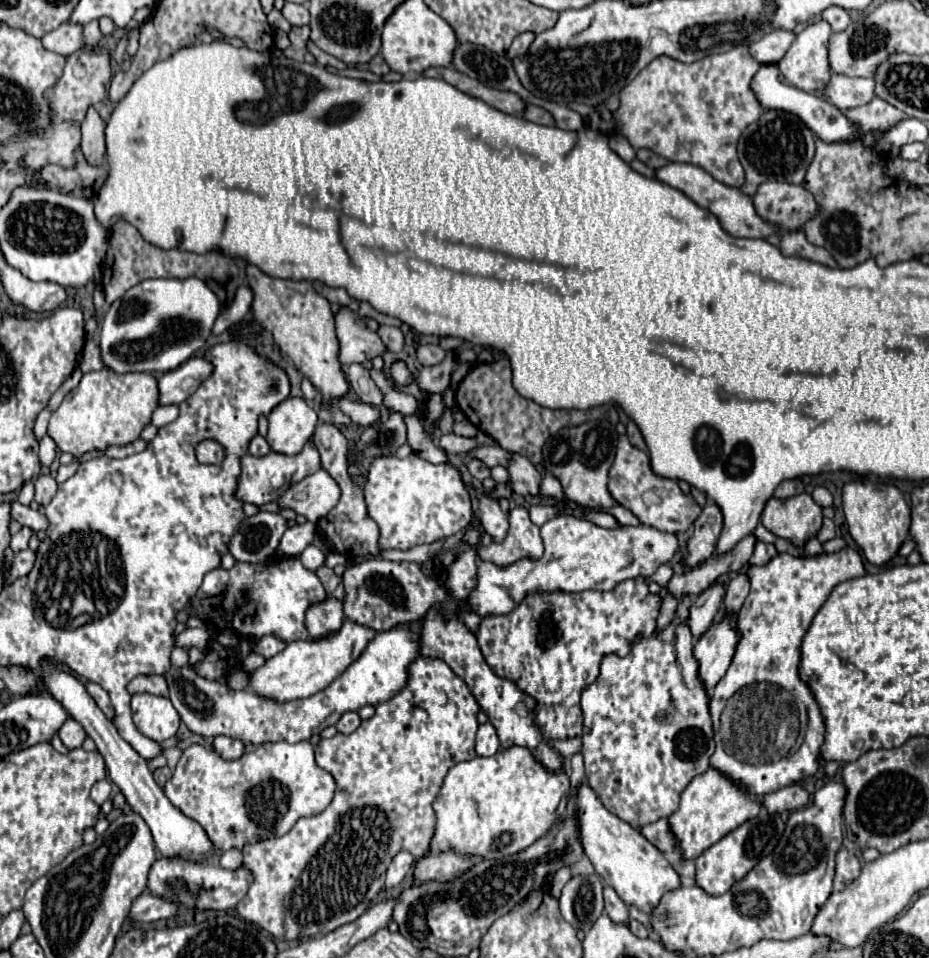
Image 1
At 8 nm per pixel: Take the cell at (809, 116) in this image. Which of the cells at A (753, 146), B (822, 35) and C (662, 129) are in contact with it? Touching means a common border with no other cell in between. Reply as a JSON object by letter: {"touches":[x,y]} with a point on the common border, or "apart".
{"A":{"touches":[797,116]},"B":{"touches":[797,87]},"C":{"touches":[755,92]}}

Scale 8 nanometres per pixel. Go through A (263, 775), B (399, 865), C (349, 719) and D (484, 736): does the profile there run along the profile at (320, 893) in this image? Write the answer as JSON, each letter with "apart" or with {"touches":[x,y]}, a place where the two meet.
{"A":{"touches":[303,816]},"B":{"touches":[391,861]},"C":{"touches":[350,732]},"D":{"touches":[474,741]}}

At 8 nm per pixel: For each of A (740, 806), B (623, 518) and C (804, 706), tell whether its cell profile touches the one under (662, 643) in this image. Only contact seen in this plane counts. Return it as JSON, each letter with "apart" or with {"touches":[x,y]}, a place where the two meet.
{"A":{"touches":[685,788]},"B":"apart","C":{"touches":[712,727]}}

